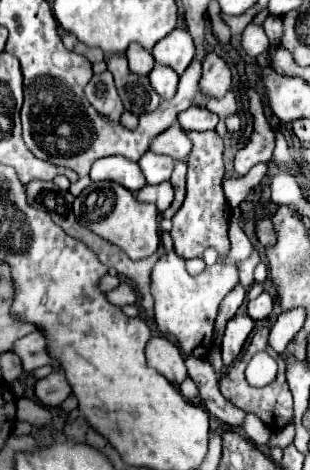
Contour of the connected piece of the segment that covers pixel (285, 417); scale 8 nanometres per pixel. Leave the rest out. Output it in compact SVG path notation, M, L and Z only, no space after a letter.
M256 330L256 332L254 332L254 336L252 336L252 340L250 340L250 344L248 344L248 348L246 348L246 352L222 374L222 378L220 378L220 390L222 390L222 396L224 396L226 400L230 400L236 408L240 408L240 410L244 410L244 412L252 412L252 414L256 414L258 418L262 418L264 424L270 424L272 430L280 430L280 428L282 428L280 422L282 422L284 426L293 422L293 397L286 378L284 378L284 360L282 360L282 358L276 358L276 360L278 360L278 376L276 376L268 386L264 386L264 388L252 388L252 386L248 386L248 382L246 382L246 378L244 378L244 370L246 370L250 358L252 358L256 352L262 352L262 350L264 350L264 352L268 352L272 358L276 356L274 350L268 346L268 332L270 332L270 330Z

